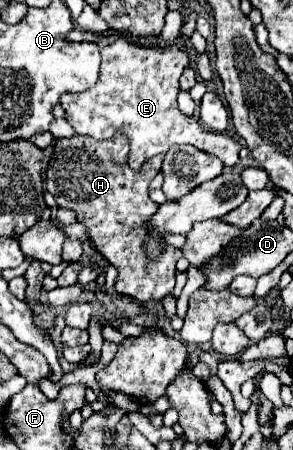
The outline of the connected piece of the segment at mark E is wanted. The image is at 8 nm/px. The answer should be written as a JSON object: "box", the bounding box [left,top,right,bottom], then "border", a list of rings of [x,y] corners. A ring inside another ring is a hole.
{"box":[59,29,241,169],"border":[[[81,29],[69,31],[65,39],[93,41],[101,49],[101,71],[95,87],[83,93],[63,93],[63,97],[59,97],[59,105],[65,109],[65,119],[75,133],[93,139],[109,139],[117,131],[123,131],[131,143],[131,169],[139,169],[153,155],[167,153],[171,145],[193,145],[213,157],[219,157],[227,167],[239,163],[241,145],[235,139],[225,133],[205,131],[197,119],[187,117],[177,109],[179,77],[189,65],[187,47],[179,43],[147,47],[117,33],[95,35]]]}

